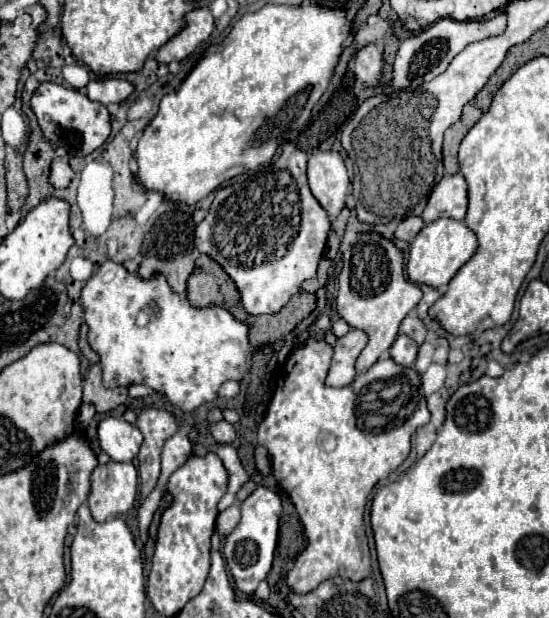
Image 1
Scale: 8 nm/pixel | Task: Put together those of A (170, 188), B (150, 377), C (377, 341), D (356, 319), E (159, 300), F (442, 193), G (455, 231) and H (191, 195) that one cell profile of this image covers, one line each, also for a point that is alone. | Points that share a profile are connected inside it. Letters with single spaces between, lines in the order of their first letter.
A H
B E
C D
F
G

